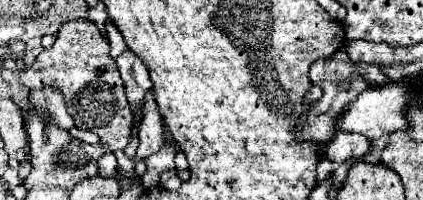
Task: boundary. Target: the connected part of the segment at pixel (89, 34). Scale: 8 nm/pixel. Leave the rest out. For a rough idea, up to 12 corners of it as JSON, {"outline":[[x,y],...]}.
{"outline":[[63,23],[23,71],[59,89],[111,151],[131,135],[125,85],[95,23]]}

